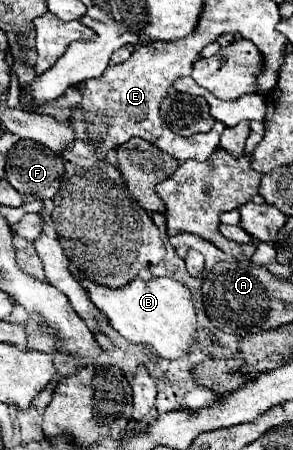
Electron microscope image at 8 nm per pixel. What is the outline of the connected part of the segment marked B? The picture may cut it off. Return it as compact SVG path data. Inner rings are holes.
M156 277L152 281L136 279L124 289L104 289L88 279L80 279L92 303L104 313L110 325L136 345L150 345L162 359L182 359L190 355L190 347L198 343L196 311L192 293L182 283L170 277Z

